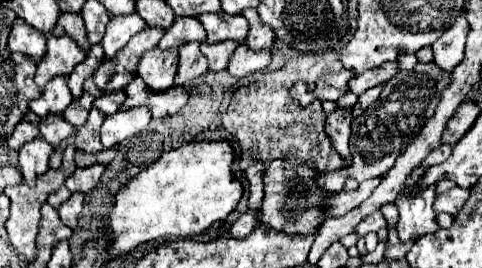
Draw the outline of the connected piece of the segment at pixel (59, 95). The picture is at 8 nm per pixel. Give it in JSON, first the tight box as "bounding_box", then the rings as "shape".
{"bounding_box":[29,78,73,118],"shape":[[[53,78],[53,82],[49,82],[43,88],[41,98],[29,102],[29,110],[33,110],[39,118],[45,118],[49,114],[59,116],[69,108],[71,102],[73,102],[73,96],[69,92],[65,78]]]}

